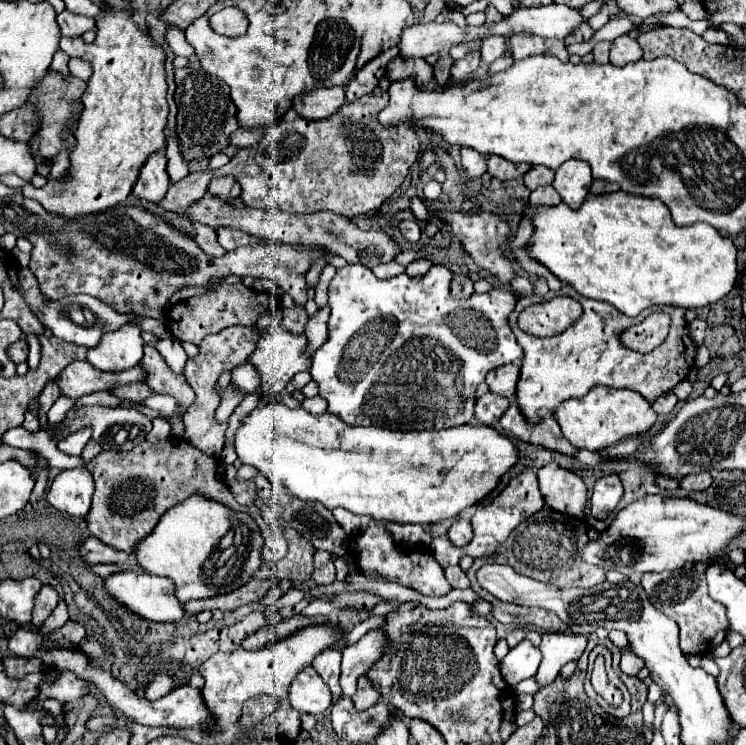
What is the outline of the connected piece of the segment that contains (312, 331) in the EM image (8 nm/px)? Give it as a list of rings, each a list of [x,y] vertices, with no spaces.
[[[329,308],[319,310],[305,326],[305,336],[307,336],[307,348],[305,356],[311,358],[311,354],[327,340],[327,318],[329,318]]]

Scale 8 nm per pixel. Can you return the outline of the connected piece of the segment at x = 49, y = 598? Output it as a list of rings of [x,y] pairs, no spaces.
[[[43,584],[39,590],[39,596],[35,596],[35,608],[33,608],[31,622],[35,626],[41,626],[49,618],[49,614],[53,612],[53,608],[57,606],[57,600],[59,600],[59,592],[55,590],[55,586]]]

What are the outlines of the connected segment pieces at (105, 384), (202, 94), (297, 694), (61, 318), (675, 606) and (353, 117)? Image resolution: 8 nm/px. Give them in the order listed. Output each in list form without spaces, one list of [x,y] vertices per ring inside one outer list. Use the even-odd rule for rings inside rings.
[[[73,362],[61,376],[59,386],[61,394],[81,398],[83,394],[91,394],[97,390],[113,390],[123,384],[135,384],[135,382],[147,382],[147,374],[143,372],[143,366],[135,366],[121,372],[103,372],[91,368],[87,362]]]
[[[181,68],[175,70],[175,102],[177,102],[177,134],[183,146],[183,158],[185,160],[201,160],[217,154],[227,144],[227,138],[231,132],[239,128],[235,118],[235,104],[229,98],[227,84],[221,82],[217,76],[211,76],[203,70],[191,70]]]
[[[311,666],[301,670],[297,674],[297,678],[293,680],[289,700],[295,710],[313,714],[313,716],[325,714],[333,704],[329,686],[323,682],[323,678]]]
[[[23,268],[19,272],[19,290],[23,292],[23,296],[25,296],[27,304],[31,306],[31,310],[43,322],[43,326],[45,328],[51,328],[53,334],[59,336],[61,340],[67,340],[67,342],[73,342],[73,344],[83,344],[83,346],[91,348],[91,346],[99,344],[99,340],[101,340],[103,334],[115,332],[115,330],[119,330],[119,326],[123,326],[125,322],[129,322],[129,314],[119,314],[109,304],[103,304],[101,300],[95,300],[93,296],[87,296],[87,294],[67,296],[67,298],[63,298],[59,302],[49,302],[49,304],[43,302],[39,284],[37,284],[33,272],[29,272],[29,268]],[[71,314],[75,314],[77,320],[73,320]]]
[[[695,566],[675,570],[675,572],[661,572],[661,574],[643,574],[641,586],[645,588],[651,604],[659,608],[665,616],[675,620],[679,624],[679,646],[683,654],[687,656],[707,656],[713,652],[715,646],[719,646],[729,632],[727,624],[727,608],[723,604],[711,600],[707,594],[707,582],[705,572],[697,570]],[[683,594],[689,594],[683,600]]]
[[[375,88],[371,94],[359,98],[353,104],[343,104],[333,116],[317,122],[309,122],[303,118],[293,118],[293,120],[281,120],[275,126],[269,126],[265,136],[257,146],[243,148],[235,154],[235,158],[225,164],[219,170],[205,170],[205,172],[191,172],[183,180],[175,182],[169,186],[169,192],[165,194],[161,206],[163,210],[177,213],[183,216],[183,208],[191,204],[193,200],[203,198],[207,184],[215,176],[235,176],[237,182],[241,184],[241,200],[249,208],[277,208],[285,210],[291,214],[305,214],[305,212],[319,212],[319,210],[331,210],[335,214],[343,214],[347,218],[365,214],[369,210],[377,210],[405,180],[409,174],[409,168],[417,160],[421,152],[419,136],[415,128],[407,122],[399,122],[397,126],[383,126],[377,120],[377,114],[387,106],[387,90]]]

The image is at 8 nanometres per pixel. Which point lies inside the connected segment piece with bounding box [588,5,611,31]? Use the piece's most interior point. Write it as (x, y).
(603, 16)

